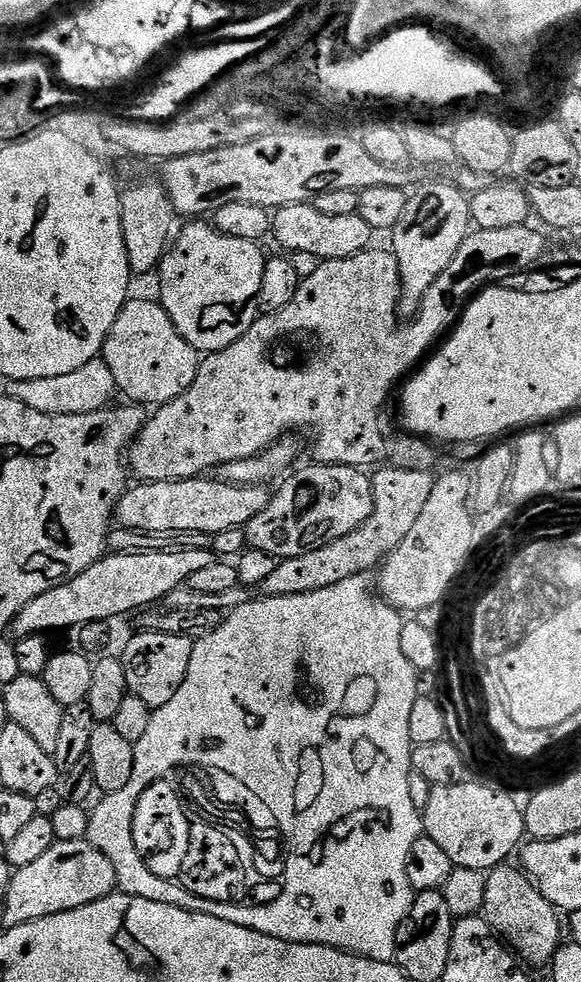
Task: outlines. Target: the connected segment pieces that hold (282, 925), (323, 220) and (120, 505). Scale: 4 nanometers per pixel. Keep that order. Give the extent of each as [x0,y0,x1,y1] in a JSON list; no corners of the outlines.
[[86,575,422,963],[271,203,374,262],[115,478,273,538]]

